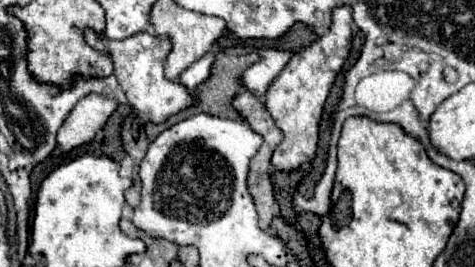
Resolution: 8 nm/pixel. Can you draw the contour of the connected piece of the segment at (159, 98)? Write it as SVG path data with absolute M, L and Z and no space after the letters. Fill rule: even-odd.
M84 31L84 39L92 49L104 51L110 55L114 63L114 75L118 79L118 85L126 93L128 103L136 109L136 115L142 121L150 123L162 123L170 115L186 109L192 105L192 97L186 87L182 87L178 81L168 81L164 79L164 61L166 55L170 53L170 39L166 37L156 37L150 33L138 33L122 41L110 41L106 37L94 35L94 31Z

